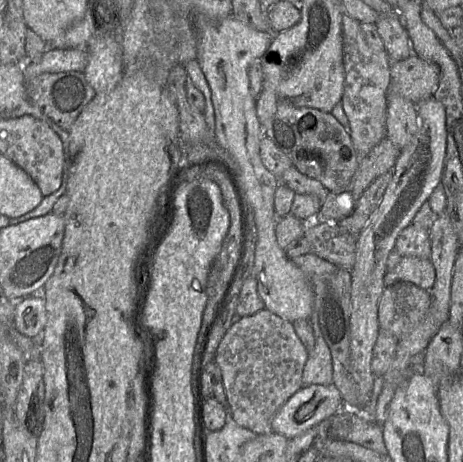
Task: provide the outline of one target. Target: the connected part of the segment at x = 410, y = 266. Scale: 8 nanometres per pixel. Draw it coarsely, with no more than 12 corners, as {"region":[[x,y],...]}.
{"region":[[405,256],[385,273],[384,288],[410,282],[431,290],[429,259]]}

